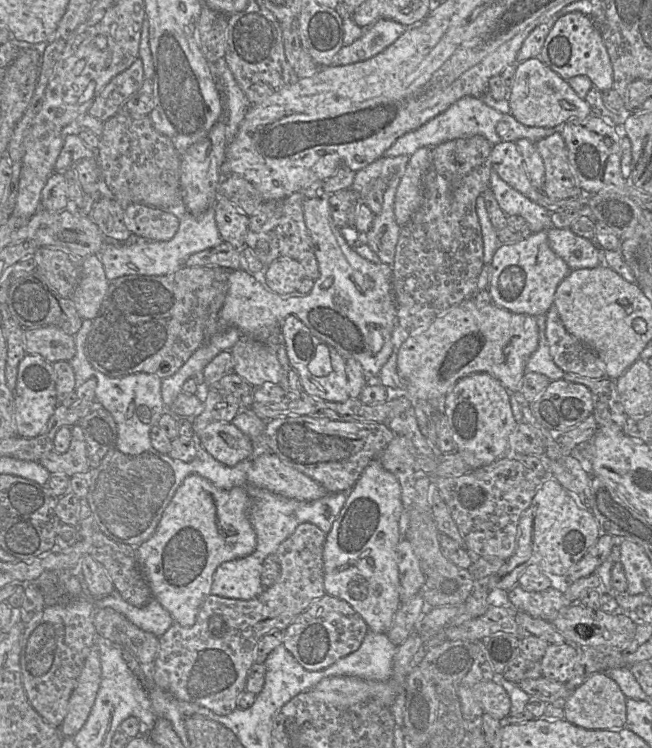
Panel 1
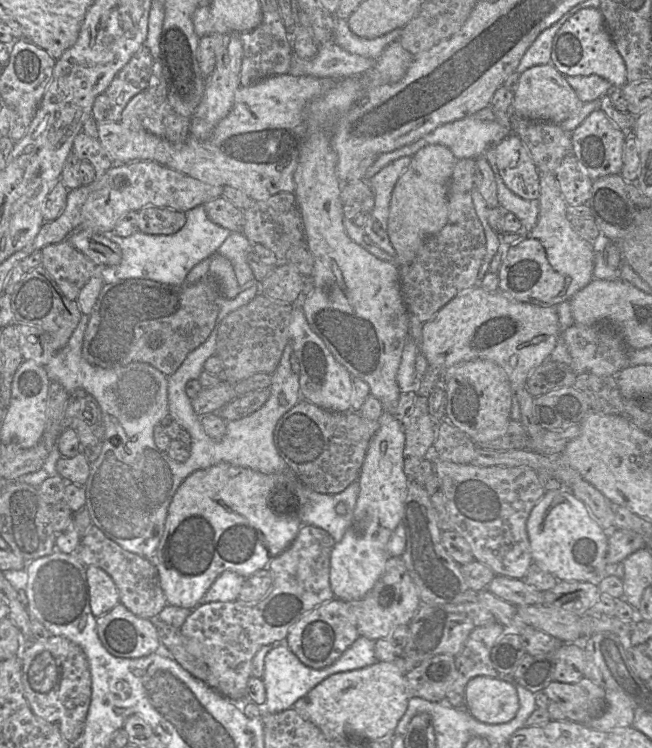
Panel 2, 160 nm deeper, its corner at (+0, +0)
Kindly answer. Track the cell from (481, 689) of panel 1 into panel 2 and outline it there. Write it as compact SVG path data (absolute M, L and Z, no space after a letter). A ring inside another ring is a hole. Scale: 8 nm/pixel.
M477 676L466 685L465 706L478 721L498 725L516 716L519 698L512 684L497 678Z

